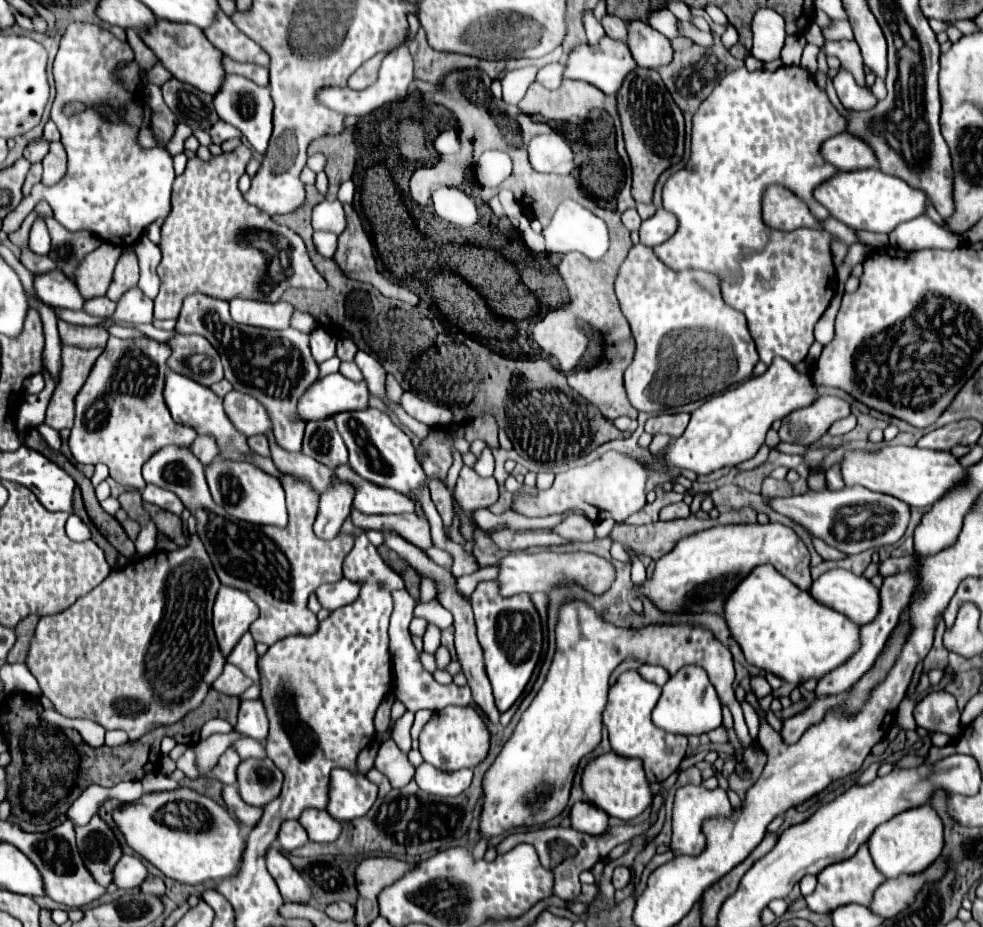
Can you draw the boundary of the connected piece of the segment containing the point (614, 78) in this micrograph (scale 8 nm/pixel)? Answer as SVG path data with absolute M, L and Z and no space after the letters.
M608 36L600 40L600 44L596 48L592 46L578 46L572 54L570 54L570 60L566 64L566 78L572 78L572 80L584 80L596 88L600 88L604 94L608 96L616 96L618 90L622 88L626 76L630 72L634 72L638 68L636 60L632 58L630 54L630 48L620 42L620 40L610 40Z

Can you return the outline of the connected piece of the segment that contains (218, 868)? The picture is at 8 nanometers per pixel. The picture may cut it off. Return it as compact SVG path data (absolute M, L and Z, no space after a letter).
M190 788L144 794L140 800L140 804L114 810L114 820L136 854L182 884L202 884L238 874L246 836L240 822L224 806Z

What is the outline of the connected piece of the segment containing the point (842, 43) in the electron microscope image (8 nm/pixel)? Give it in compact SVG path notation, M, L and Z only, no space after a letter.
M826 40L822 50L824 50L824 54L838 56L838 60L842 62L842 66L854 74L856 84L868 88L868 84L864 80L864 70L862 70L864 62L862 62L862 56L860 56L860 48L858 48L858 44L854 40L852 42L850 40L838 40L838 42Z

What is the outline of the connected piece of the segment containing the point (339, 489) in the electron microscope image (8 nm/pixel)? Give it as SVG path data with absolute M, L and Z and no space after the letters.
M334 480L334 492L328 492L318 502L318 514L314 522L314 534L322 540L332 540L340 534L344 520L350 516L350 506L354 498L354 490L348 484Z

